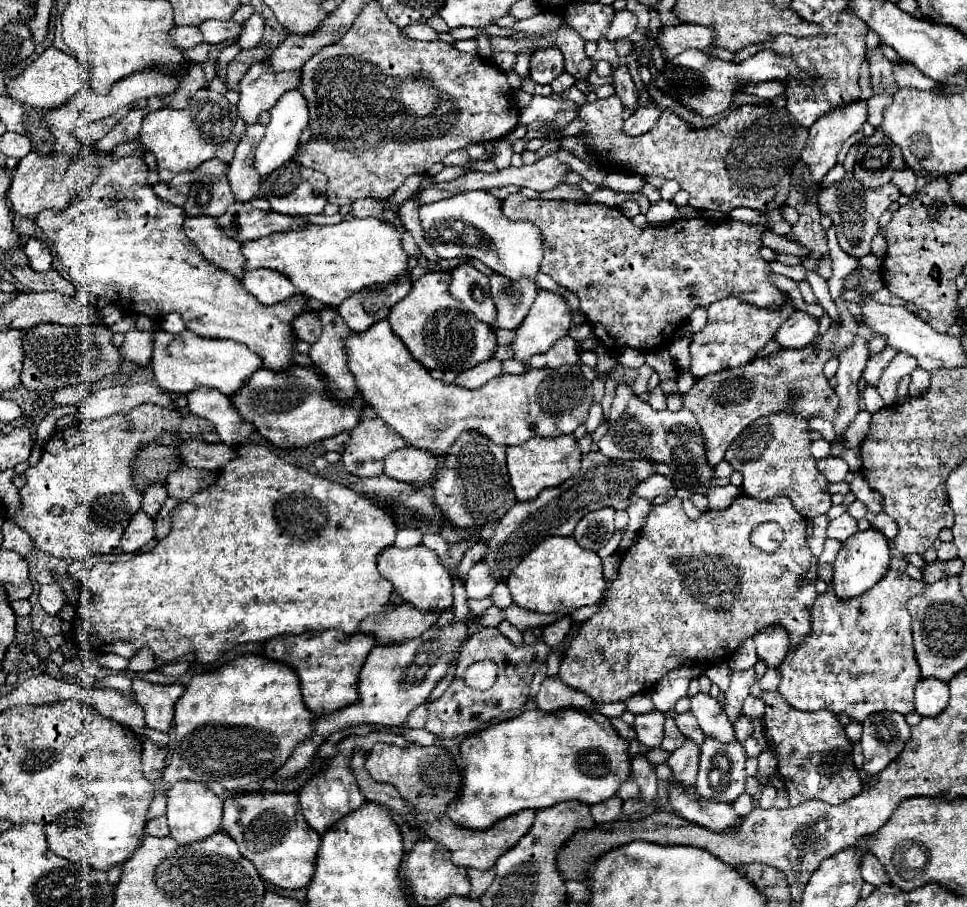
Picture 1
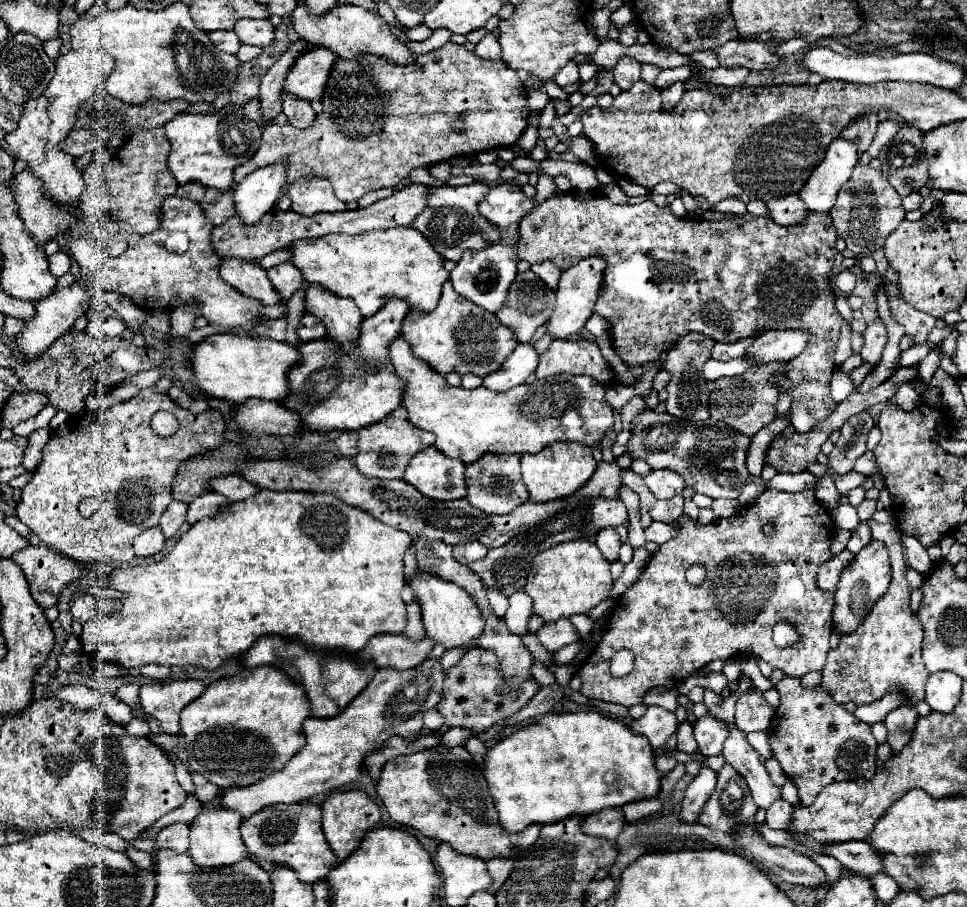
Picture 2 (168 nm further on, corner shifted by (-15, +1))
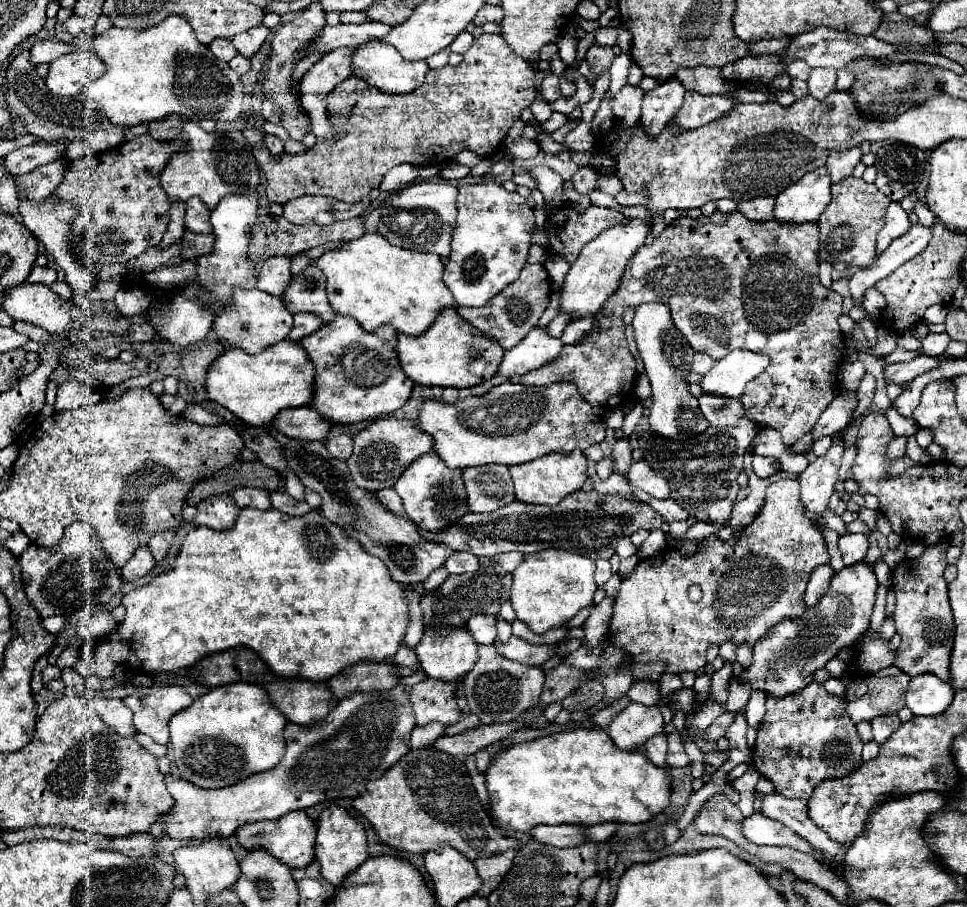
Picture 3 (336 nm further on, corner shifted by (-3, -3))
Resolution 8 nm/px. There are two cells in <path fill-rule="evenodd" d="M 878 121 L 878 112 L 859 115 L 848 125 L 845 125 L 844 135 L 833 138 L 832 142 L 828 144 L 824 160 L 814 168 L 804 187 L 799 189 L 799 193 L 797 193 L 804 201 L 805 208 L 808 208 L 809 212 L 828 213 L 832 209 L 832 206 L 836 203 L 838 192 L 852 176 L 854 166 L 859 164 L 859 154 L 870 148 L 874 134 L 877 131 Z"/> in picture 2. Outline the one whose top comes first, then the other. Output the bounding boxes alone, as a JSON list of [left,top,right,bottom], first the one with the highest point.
[[845,112,878,154],[797,135,859,213]]

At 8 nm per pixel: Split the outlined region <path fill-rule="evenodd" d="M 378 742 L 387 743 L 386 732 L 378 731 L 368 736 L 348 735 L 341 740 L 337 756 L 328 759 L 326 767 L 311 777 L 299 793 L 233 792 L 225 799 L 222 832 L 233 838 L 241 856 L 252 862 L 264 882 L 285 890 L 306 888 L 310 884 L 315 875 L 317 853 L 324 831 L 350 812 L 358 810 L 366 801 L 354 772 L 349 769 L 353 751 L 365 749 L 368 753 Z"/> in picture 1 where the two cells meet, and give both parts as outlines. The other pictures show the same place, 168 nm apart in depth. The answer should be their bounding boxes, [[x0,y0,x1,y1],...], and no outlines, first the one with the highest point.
[[298,731,387,835],[222,791,322,890]]

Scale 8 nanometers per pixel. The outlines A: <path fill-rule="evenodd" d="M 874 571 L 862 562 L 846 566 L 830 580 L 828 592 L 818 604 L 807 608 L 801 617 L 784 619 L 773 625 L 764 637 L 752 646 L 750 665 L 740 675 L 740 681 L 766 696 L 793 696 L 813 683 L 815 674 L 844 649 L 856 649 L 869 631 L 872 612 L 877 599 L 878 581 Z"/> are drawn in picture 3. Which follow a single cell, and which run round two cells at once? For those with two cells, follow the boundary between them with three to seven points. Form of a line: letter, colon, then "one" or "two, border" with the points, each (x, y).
A: one

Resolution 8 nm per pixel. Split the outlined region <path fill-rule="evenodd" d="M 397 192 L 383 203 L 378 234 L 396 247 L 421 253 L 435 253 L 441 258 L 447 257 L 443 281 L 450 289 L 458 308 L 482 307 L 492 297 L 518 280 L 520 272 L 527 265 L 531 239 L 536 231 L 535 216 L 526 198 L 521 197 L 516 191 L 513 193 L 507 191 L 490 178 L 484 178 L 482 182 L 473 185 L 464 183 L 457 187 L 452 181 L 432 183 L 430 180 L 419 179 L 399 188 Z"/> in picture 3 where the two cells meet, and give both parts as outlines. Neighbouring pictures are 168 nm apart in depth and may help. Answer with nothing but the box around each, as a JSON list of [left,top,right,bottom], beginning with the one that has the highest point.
[[443,178,536,307],[378,179,458,258]]

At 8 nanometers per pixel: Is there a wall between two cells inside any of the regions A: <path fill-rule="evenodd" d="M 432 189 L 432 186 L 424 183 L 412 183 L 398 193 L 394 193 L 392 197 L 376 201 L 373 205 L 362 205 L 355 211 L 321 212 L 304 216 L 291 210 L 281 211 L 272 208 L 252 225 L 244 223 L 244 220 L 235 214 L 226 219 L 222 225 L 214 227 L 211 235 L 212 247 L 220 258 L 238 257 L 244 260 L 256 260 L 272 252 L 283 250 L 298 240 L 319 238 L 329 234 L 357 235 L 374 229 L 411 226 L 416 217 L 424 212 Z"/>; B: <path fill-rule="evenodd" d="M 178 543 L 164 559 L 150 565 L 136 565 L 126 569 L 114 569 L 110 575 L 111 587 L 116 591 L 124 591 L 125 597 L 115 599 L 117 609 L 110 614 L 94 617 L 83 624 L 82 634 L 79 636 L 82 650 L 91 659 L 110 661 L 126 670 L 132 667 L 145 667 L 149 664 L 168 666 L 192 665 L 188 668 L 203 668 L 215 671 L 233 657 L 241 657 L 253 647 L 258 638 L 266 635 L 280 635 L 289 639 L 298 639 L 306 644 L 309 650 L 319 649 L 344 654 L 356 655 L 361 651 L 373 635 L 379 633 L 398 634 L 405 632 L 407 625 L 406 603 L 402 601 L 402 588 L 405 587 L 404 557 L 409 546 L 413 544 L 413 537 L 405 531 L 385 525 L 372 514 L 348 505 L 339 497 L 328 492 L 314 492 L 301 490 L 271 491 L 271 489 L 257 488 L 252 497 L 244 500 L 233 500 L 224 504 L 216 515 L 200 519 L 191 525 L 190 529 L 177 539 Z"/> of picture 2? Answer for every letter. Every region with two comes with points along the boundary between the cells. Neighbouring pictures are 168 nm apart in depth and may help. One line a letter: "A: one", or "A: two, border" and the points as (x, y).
A: one
B: one

